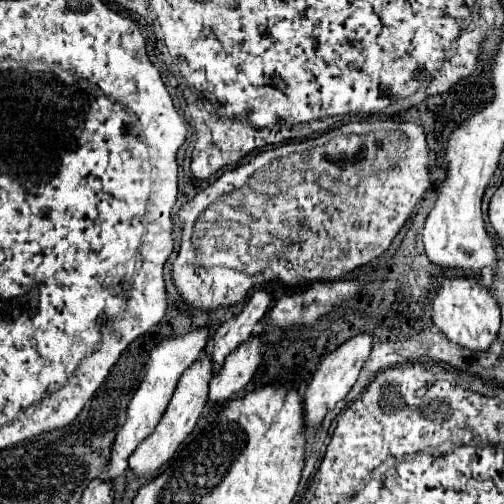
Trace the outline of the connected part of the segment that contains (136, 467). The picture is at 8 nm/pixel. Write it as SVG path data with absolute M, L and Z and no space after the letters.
M207 356L199 358L193 366L189 366L183 376L179 378L177 382L177 388L173 392L173 398L161 418L161 422L157 424L155 432L145 438L137 450L129 456L129 468L131 472L141 478L141 476L153 476L157 474L157 470L161 470L175 454L175 450L179 448L179 444L193 432L195 424L197 424L197 418L201 416L203 408L205 408L205 402L207 402L207 386L209 386L209 380L211 380L211 362Z

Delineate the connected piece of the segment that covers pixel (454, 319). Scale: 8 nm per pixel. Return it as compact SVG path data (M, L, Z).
M453 278L443 280L433 302L433 324L447 336L449 342L459 344L471 352L487 352L499 334L501 314L495 298L477 280Z

